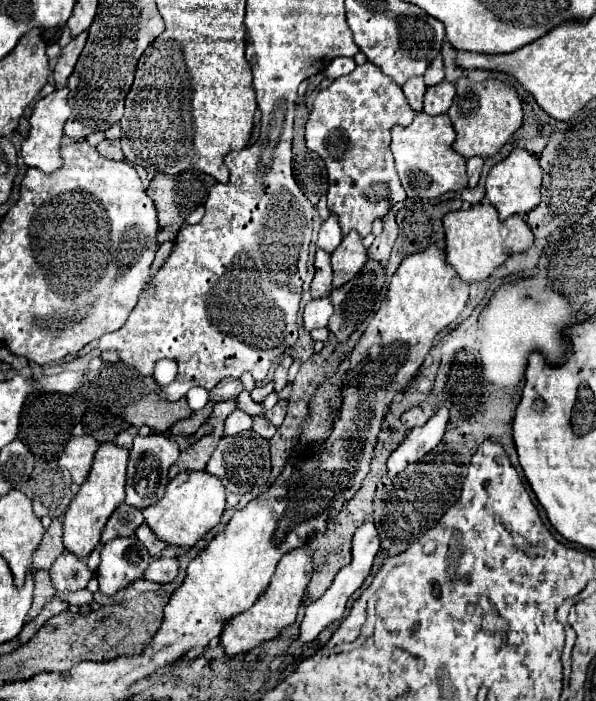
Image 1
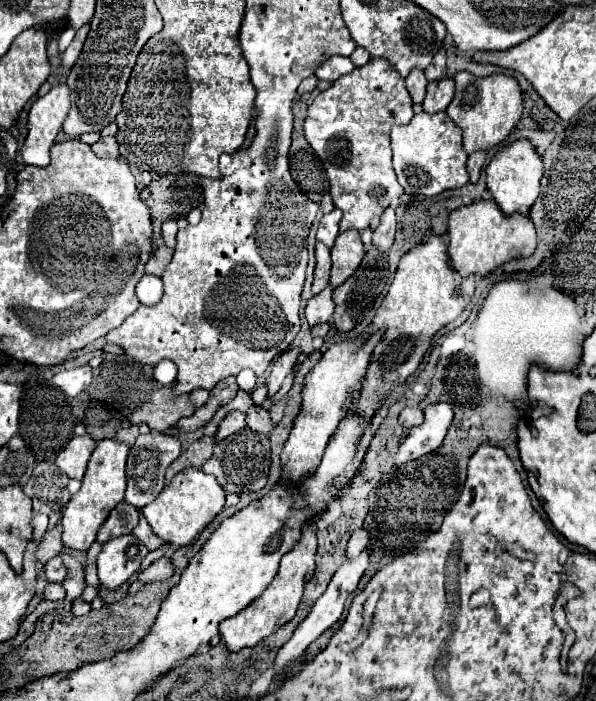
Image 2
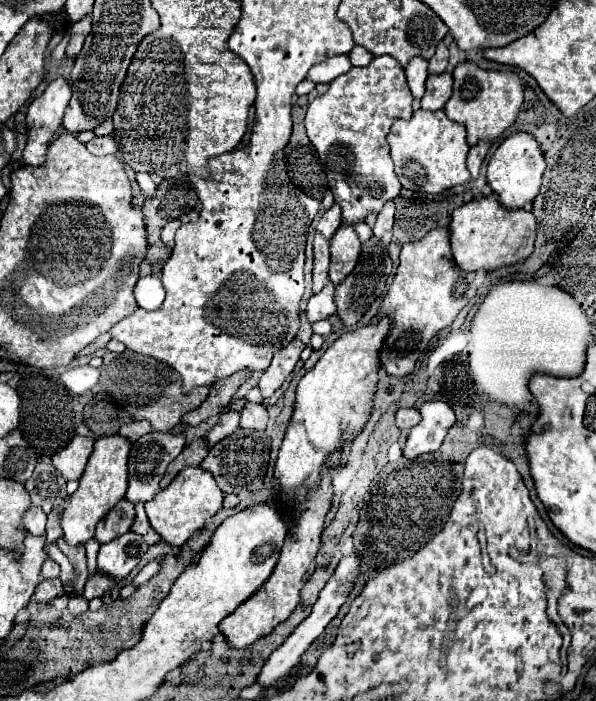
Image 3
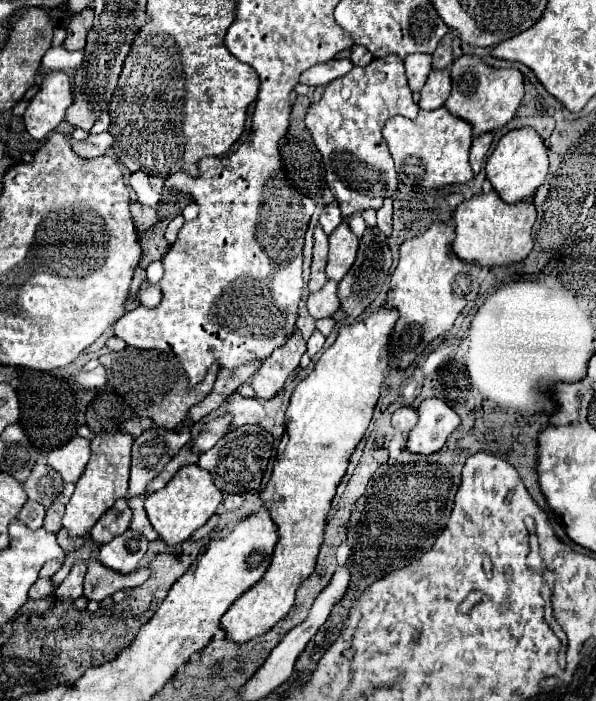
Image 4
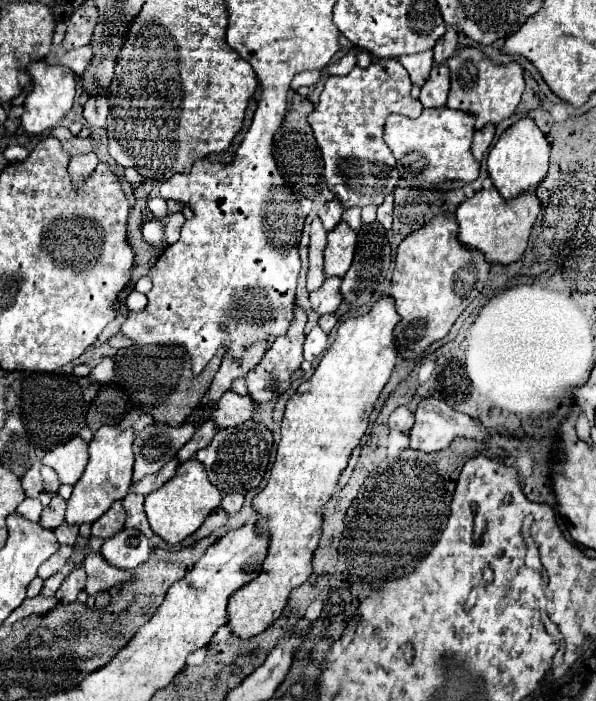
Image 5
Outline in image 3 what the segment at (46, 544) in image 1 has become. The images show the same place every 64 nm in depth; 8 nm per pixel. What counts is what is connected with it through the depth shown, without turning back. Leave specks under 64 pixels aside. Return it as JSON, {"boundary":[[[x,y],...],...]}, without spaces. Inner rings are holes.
{"boundary":[[[54,508],[54,510],[48,514],[48,524],[46,524],[46,544],[56,544],[56,540],[62,536],[60,518],[62,518],[62,508]]]}

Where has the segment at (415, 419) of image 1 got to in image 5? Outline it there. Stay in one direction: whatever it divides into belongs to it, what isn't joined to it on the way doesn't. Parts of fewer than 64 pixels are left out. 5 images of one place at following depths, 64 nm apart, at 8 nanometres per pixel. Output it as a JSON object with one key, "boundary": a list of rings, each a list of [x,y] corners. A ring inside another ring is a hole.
{"boundary":[[[400,406],[390,414],[390,428],[400,430],[400,432],[410,432],[414,426],[414,414],[408,410],[408,406]]]}

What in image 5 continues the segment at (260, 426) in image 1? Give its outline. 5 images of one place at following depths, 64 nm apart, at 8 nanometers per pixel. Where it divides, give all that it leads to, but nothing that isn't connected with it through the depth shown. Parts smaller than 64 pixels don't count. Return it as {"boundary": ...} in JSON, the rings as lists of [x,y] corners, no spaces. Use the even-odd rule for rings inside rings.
{"boundary":[[[228,390],[214,408],[212,420],[216,420],[220,428],[230,428],[254,418],[256,412],[258,412],[258,404],[250,396],[238,396],[236,392]]]}

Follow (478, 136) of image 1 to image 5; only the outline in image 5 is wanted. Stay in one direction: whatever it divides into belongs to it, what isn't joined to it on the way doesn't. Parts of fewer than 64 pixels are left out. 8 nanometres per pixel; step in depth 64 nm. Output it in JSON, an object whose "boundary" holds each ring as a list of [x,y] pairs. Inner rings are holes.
{"boundary":[[[462,48],[446,64],[450,68],[452,82],[446,106],[472,114],[476,118],[476,130],[486,124],[500,124],[514,114],[524,92],[524,76],[518,62],[510,62],[506,66],[494,64],[476,48]]]}

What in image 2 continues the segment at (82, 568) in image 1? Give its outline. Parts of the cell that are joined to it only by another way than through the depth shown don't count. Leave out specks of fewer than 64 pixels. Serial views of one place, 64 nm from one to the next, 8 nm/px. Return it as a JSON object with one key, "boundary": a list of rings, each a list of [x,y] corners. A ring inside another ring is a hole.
{"boundary":[[[60,556],[52,558],[52,560],[44,566],[44,572],[46,572],[46,576],[48,576],[48,582],[58,582],[58,584],[62,584],[62,582],[66,580],[66,576],[68,576],[68,568],[62,564],[62,558],[60,558]]]}

